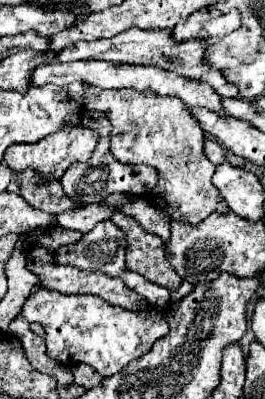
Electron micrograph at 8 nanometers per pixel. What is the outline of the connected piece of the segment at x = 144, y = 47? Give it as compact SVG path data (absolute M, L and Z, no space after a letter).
M138 27L126 29L110 39L98 39L98 41L80 41L74 45L64 47L60 53L56 53L50 63L70 63L70 61L86 61L86 59L104 59L104 61L112 61L112 63L130 63L130 65L154 65L154 67L162 67L168 71L176 71L178 75L190 79L202 79L208 81L210 87L214 87L214 91L220 97L238 97L238 91L232 83L224 81L222 75L218 75L216 71L210 71L210 67L202 65L202 43L198 43L196 39L190 39L186 43L174 43L174 39L170 39L170 31L144 31Z

